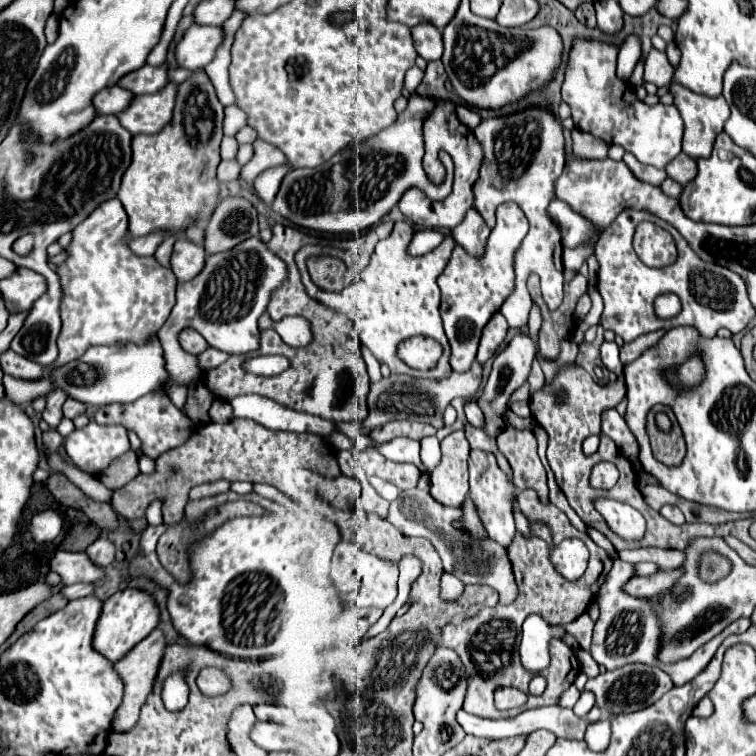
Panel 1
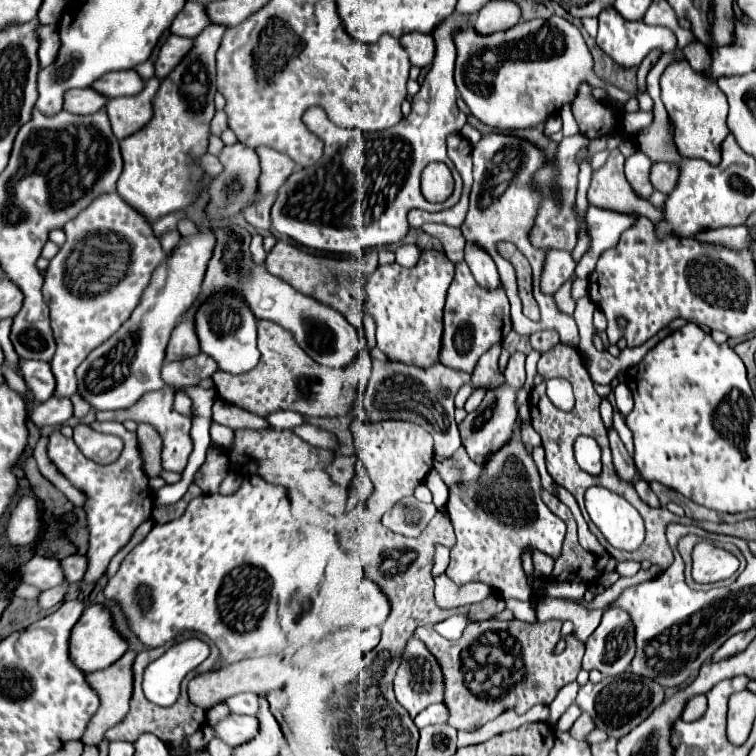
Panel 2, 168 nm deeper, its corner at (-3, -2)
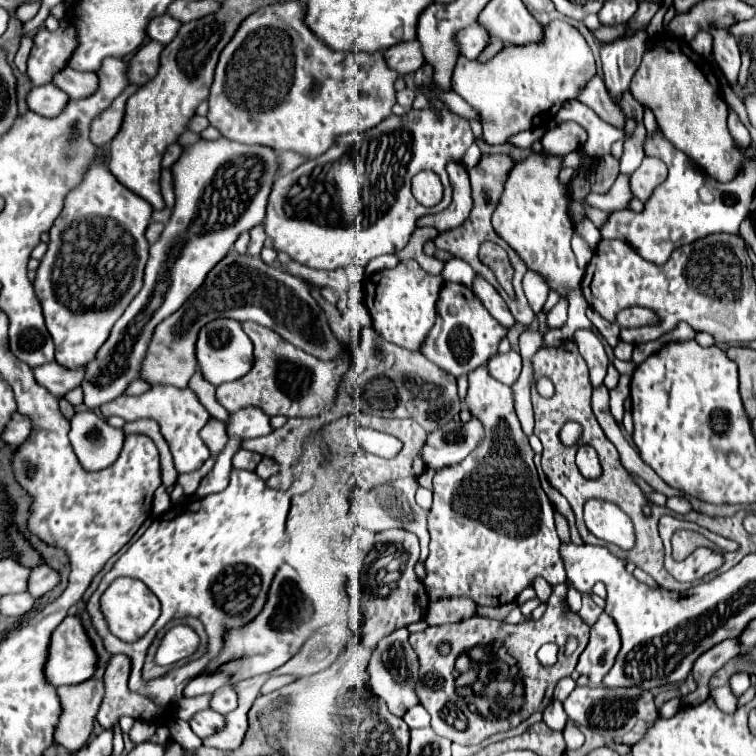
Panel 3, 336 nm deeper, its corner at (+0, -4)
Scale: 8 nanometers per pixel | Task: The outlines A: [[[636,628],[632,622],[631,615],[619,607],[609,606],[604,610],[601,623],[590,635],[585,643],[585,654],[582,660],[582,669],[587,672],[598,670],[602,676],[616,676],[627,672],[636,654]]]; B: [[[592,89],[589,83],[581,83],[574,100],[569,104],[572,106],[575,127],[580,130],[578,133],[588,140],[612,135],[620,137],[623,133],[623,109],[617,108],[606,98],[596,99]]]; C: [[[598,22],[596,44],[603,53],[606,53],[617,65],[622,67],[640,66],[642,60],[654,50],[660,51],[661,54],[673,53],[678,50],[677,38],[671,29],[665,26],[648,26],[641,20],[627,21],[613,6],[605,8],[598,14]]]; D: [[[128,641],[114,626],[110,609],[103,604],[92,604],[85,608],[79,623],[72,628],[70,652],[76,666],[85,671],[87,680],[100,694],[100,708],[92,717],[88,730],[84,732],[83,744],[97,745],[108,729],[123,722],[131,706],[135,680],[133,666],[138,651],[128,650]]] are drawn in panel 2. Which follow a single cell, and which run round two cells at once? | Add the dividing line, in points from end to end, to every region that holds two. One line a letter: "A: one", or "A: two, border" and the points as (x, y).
A: one
B: one
C: one
D: two, border (128, 651), (108, 666), (88, 674)

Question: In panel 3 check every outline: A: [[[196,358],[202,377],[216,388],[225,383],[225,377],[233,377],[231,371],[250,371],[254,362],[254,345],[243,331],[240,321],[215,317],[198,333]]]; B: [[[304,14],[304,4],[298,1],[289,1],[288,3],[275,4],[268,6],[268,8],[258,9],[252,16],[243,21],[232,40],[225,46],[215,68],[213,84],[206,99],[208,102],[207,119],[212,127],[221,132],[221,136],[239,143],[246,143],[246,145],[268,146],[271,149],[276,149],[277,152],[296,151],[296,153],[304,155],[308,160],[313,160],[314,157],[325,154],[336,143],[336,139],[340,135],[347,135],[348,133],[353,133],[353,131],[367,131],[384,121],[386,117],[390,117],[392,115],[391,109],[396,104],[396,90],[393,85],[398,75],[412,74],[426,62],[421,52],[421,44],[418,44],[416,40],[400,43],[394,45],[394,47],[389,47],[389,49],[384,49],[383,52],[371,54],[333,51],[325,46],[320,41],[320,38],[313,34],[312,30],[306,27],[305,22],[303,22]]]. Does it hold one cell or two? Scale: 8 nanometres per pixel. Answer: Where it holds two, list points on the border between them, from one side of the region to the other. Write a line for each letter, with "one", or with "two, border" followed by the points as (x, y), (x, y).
A: one
B: two, border (382, 52), (381, 56), (384, 62), (398, 74)

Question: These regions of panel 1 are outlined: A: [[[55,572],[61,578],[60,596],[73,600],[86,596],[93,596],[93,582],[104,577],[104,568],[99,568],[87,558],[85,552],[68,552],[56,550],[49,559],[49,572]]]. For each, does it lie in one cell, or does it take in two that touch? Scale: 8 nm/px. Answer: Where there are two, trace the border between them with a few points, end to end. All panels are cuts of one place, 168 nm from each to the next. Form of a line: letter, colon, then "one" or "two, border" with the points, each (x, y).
A: two, border (91, 583), (77, 582), (60, 585)

